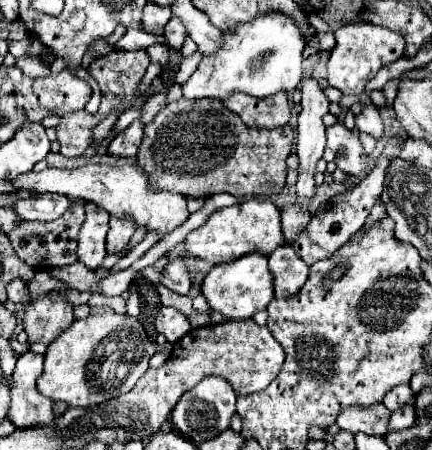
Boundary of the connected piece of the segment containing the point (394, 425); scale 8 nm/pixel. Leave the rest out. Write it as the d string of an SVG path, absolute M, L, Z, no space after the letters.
M412 397L412 401L408 401L408 405L402 405L400 409L392 411L392 417L388 421L388 433L408 429L416 423L416 413L414 413L416 405L414 405L414 401L416 401L416 397Z

